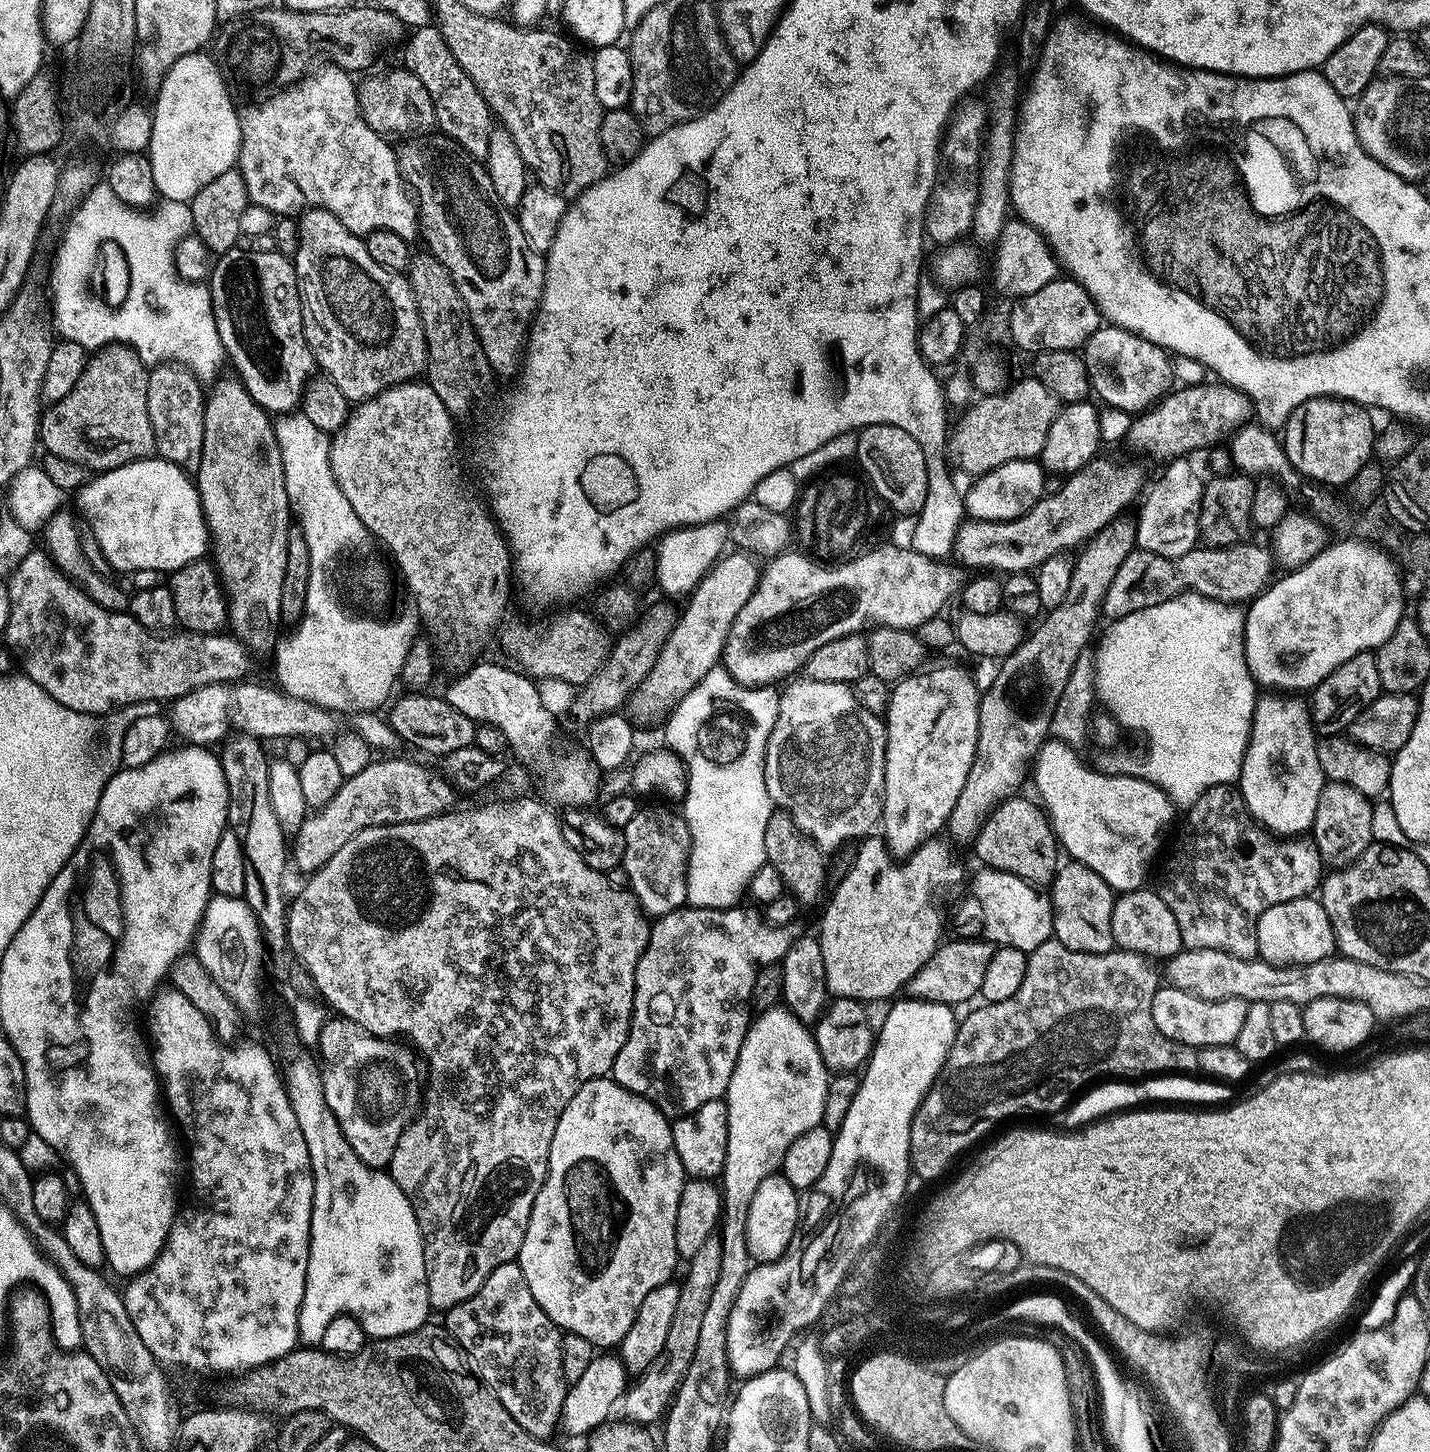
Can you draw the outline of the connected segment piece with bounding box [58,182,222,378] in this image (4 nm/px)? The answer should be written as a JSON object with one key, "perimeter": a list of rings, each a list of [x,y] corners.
{"perimeter":[[[107,182],[95,185],[90,193],[91,200],[92,204],[80,202],[73,207],[77,208],[58,243],[64,247],[64,252],[84,252],[84,256],[92,256],[92,264],[96,264],[96,288],[108,284],[108,304],[112,304],[116,312],[100,312],[100,324],[104,324],[104,328],[96,324],[96,332],[92,332],[96,350],[112,345],[127,346],[145,362],[183,362],[197,377],[212,375],[220,364],[220,356],[222,360],[220,335],[212,313],[212,293],[203,283],[181,280],[173,256],[176,244],[191,229],[191,207],[179,200],[170,200],[161,203],[157,216],[140,216],[144,214],[124,205]]]}

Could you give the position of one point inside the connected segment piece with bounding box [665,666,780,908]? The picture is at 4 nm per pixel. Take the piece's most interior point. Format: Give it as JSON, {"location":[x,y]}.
{"location":[726,808]}

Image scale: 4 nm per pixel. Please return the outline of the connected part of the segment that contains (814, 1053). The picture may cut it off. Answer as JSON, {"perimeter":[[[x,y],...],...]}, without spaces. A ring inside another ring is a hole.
{"perimeter":[[[767,1008],[751,1021],[749,1030],[744,1035],[742,1050],[738,1054],[738,1062],[734,1066],[734,1074],[730,1078],[730,1086],[726,1093],[728,1145],[722,1173],[722,1219],[718,1225],[718,1239],[722,1246],[721,1270],[718,1282],[714,1282],[714,1294],[710,1294],[706,1315],[702,1317],[696,1360],[685,1374],[683,1386],[694,1386],[699,1389],[703,1385],[704,1376],[709,1376],[712,1380],[724,1380],[730,1376],[726,1350],[728,1319],[730,1310],[738,1298],[738,1290],[742,1290],[742,1282],[746,1282],[754,1264],[752,1257],[748,1255],[746,1244],[746,1214],[750,1210],[750,1198],[754,1198],[754,1190],[758,1190],[762,1178],[775,1176],[780,1172],[780,1164],[786,1158],[786,1150],[790,1150],[790,1142],[794,1142],[798,1134],[806,1134],[806,1130],[823,1121],[829,1079],[830,1070],[820,1056],[813,1033],[787,1008]]]}

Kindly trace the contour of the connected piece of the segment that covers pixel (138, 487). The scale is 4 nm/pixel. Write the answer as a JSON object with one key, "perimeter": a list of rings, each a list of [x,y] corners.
{"perimeter":[[[163,458],[135,460],[93,475],[78,493],[79,515],[88,519],[88,528],[100,552],[120,572],[164,572],[171,574],[182,566],[203,560],[210,552],[210,533],[200,505],[200,491],[193,477]]]}

